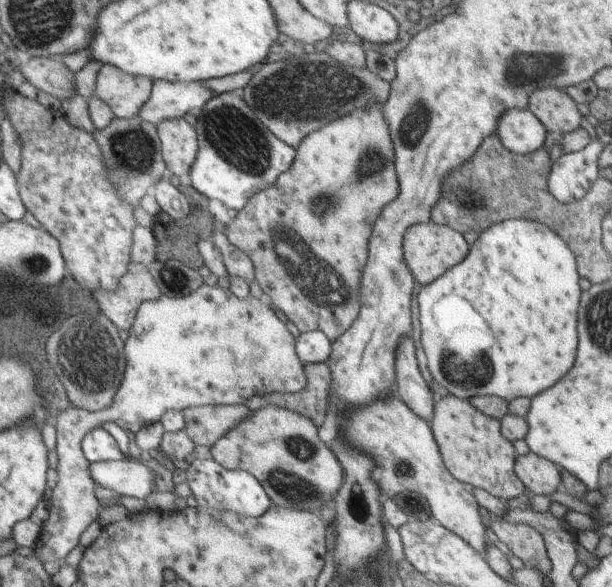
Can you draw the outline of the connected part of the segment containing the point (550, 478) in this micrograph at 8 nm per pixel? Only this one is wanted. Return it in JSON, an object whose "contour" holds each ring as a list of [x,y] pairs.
{"contour":[[[535,453],[517,455],[516,475],[526,486],[529,495],[550,495],[562,488],[562,472],[549,459]]]}

